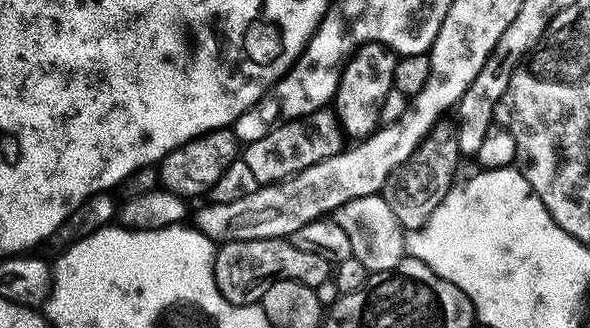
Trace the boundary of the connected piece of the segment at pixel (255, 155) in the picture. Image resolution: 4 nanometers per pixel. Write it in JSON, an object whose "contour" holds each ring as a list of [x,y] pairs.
{"contour":[[[335,109],[315,110],[301,118],[279,123],[262,140],[247,143],[242,150],[242,161],[254,172],[254,180],[261,184],[283,182],[298,172],[308,170],[314,164],[326,160],[344,150],[346,135]]]}

